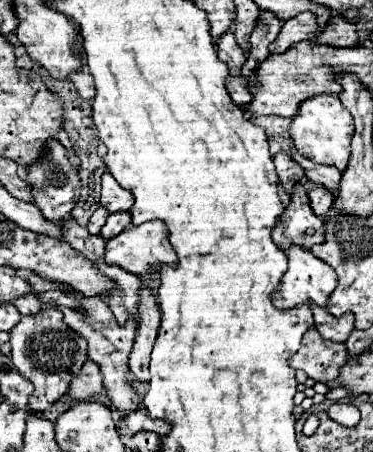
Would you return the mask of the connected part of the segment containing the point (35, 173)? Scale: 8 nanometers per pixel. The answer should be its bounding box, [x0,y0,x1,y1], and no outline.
[23,137,81,219]

